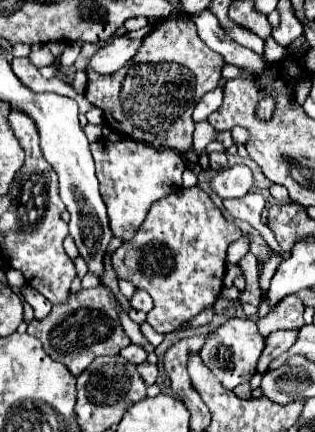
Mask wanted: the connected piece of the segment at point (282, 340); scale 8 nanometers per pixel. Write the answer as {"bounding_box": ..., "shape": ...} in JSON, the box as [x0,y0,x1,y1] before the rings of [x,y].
{"bounding_box":[258,331,298,373],"shape":[[[276,331],[272,333],[268,339],[266,339],[266,347],[260,355],[260,361],[258,361],[258,373],[264,373],[270,365],[272,359],[276,359],[280,353],[284,353],[286,349],[290,349],[294,343],[296,343],[296,337],[298,337],[298,331]]]}

